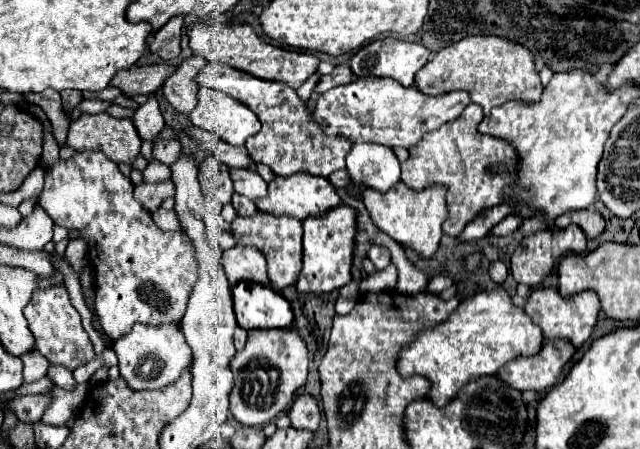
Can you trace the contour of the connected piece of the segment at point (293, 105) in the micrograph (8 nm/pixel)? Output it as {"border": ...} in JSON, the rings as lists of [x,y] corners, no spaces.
{"border":[[[207,64],[197,76],[197,84],[229,94],[257,114],[263,128],[245,142],[255,164],[269,166],[277,176],[289,176],[303,170],[327,178],[335,170],[345,168],[345,156],[353,146],[349,138],[329,138],[325,134],[325,124],[315,120],[313,112],[307,108],[307,102],[299,98],[295,88],[285,86],[285,82],[261,80],[225,64]]]}

